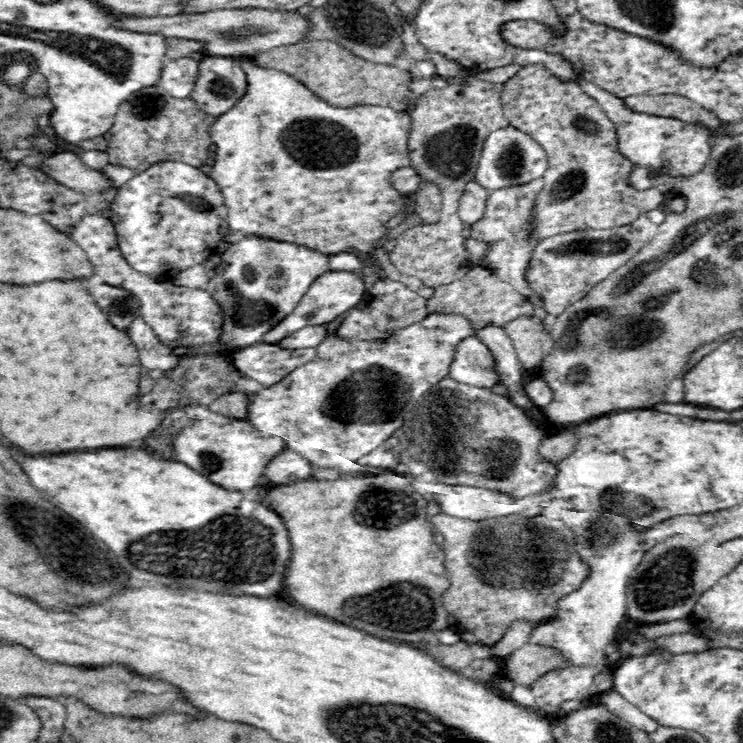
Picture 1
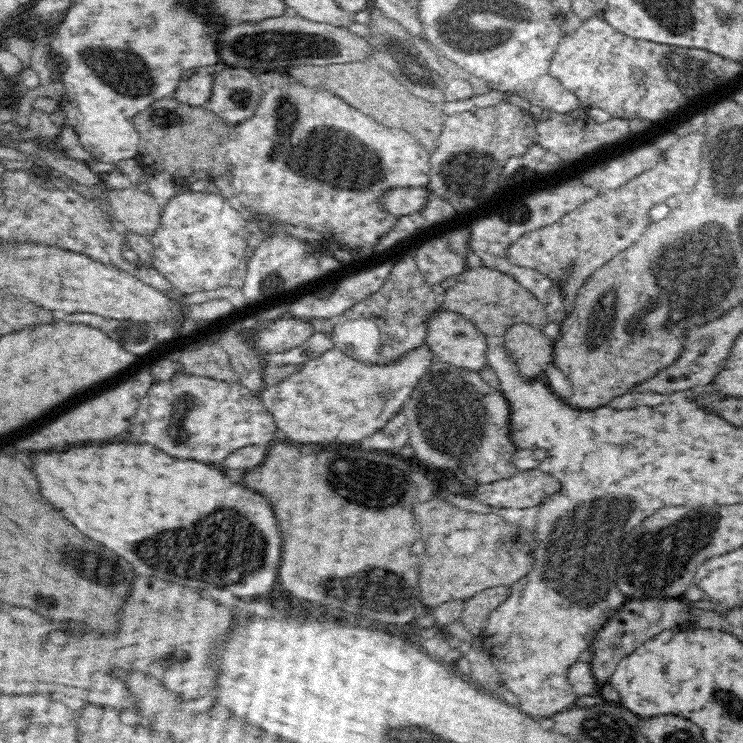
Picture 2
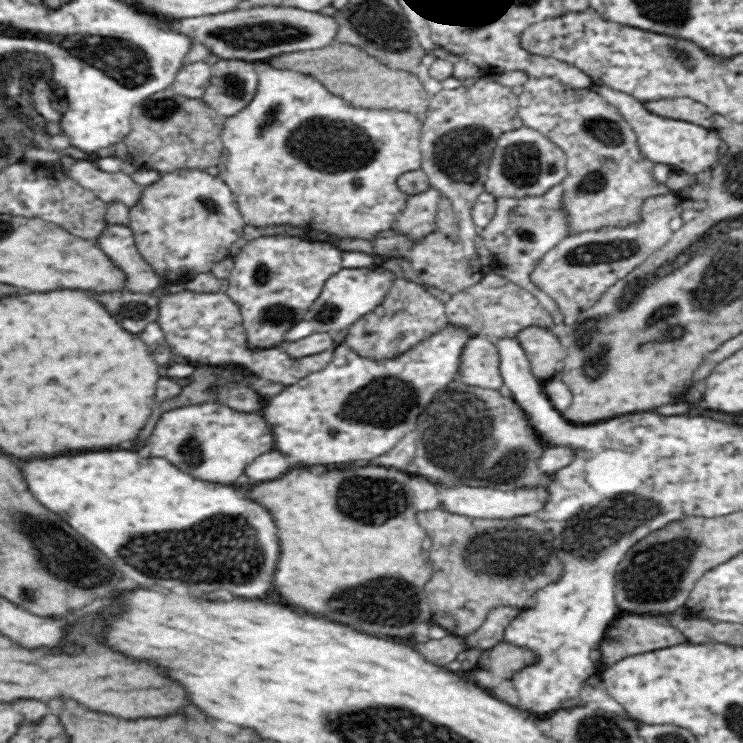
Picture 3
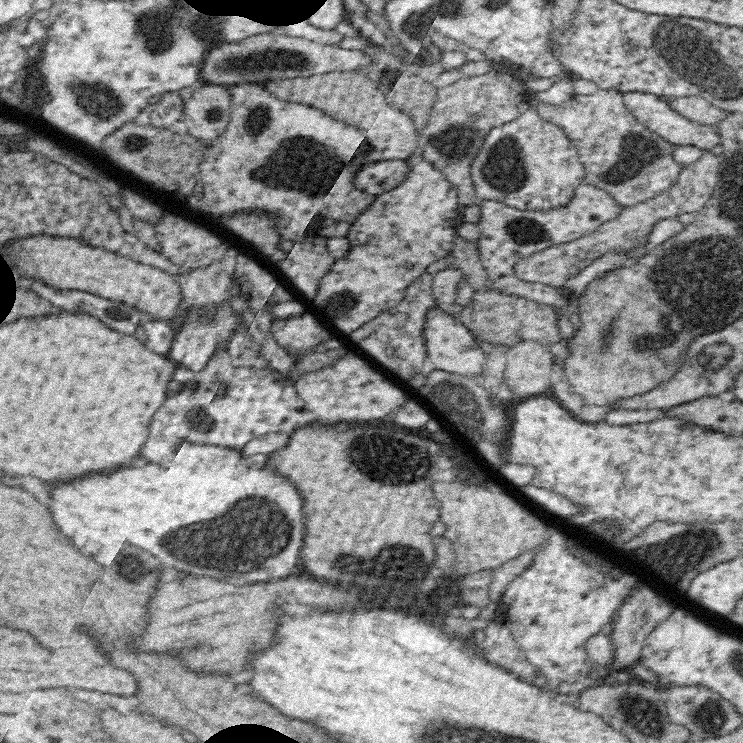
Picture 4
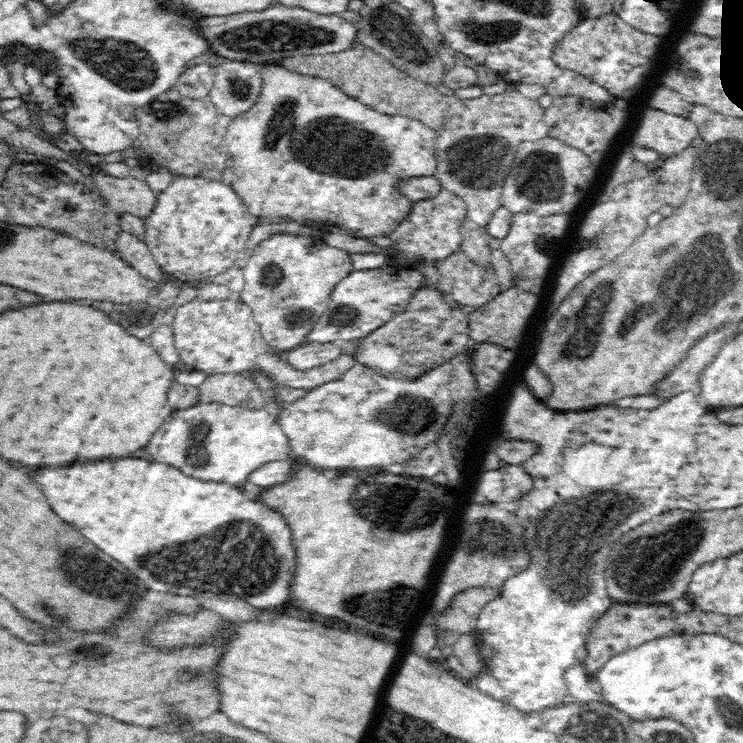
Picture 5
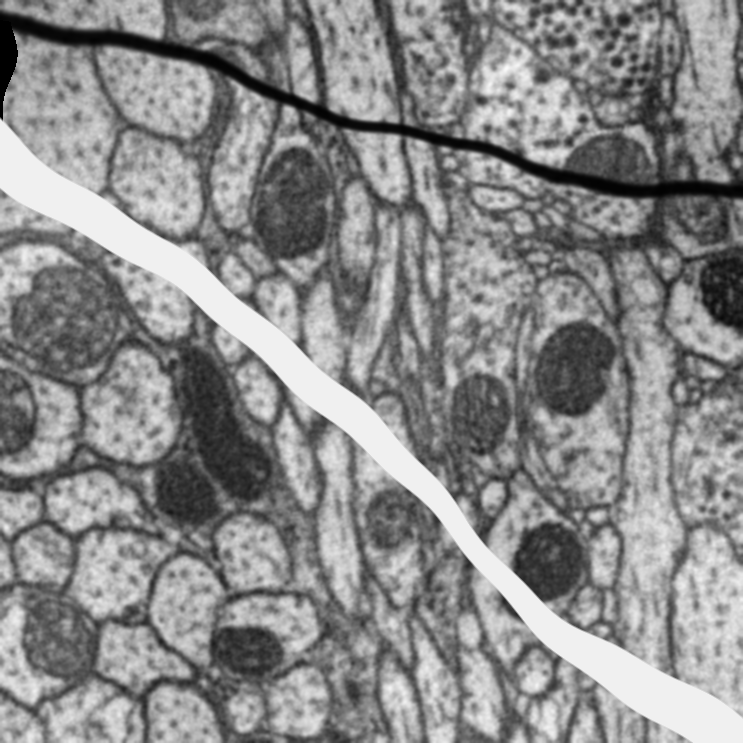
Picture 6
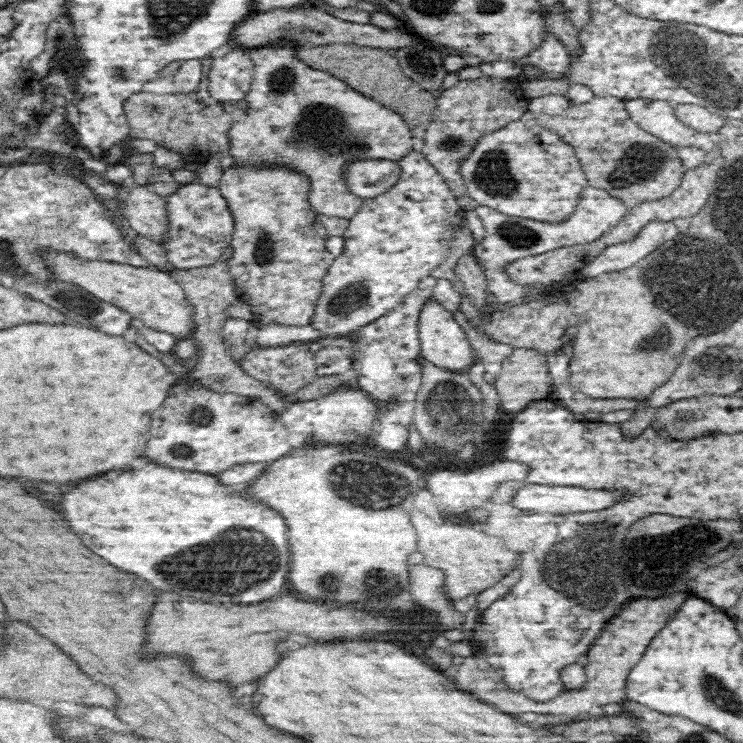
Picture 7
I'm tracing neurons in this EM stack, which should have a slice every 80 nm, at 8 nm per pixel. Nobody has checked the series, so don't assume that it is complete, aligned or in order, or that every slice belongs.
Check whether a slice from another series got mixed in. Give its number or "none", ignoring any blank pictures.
6

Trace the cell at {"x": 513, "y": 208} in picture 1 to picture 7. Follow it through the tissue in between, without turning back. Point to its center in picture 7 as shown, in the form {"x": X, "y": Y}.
{"x": 507, "y": 239}

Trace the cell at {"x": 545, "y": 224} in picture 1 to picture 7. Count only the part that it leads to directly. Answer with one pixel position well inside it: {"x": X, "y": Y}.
{"x": 617, "y": 156}

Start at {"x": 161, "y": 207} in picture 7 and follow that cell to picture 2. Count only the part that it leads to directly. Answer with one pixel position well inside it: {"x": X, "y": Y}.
{"x": 140, "y": 212}

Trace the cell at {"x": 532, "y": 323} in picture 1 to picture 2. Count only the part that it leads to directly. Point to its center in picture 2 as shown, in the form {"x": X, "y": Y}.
{"x": 530, "y": 350}

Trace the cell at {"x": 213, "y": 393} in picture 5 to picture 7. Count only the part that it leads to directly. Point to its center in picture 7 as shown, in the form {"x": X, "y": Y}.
{"x": 212, "y": 289}

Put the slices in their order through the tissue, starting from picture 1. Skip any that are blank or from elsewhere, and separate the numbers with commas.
1, 3, 5, 2, 4, 7

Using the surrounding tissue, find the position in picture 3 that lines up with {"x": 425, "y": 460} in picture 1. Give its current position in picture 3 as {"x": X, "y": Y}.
{"x": 439, "y": 463}

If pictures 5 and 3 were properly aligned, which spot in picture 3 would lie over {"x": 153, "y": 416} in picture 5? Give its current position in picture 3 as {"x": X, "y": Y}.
{"x": 145, "y": 412}

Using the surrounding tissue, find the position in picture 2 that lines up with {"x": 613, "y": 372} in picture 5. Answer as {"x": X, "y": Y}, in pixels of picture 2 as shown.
{"x": 623, "y": 367}

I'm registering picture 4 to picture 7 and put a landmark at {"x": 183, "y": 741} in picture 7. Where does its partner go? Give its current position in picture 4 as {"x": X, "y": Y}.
{"x": 194, "y": 724}

